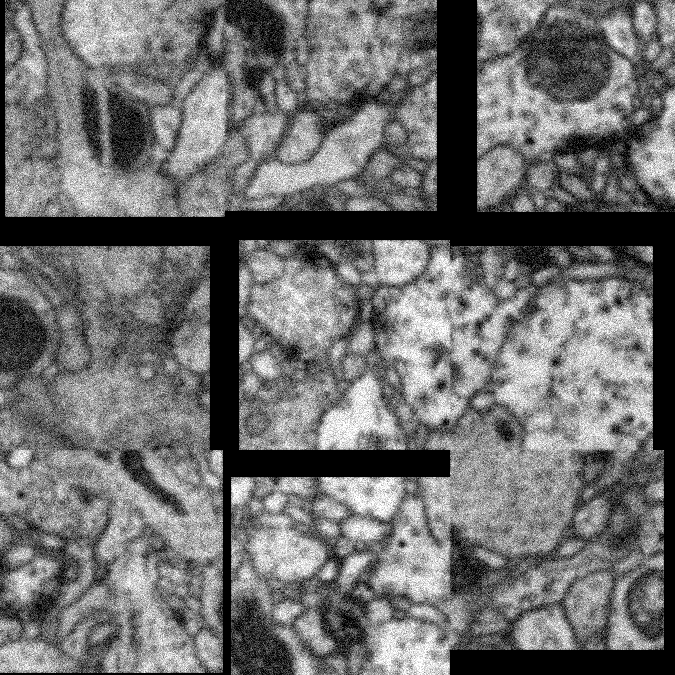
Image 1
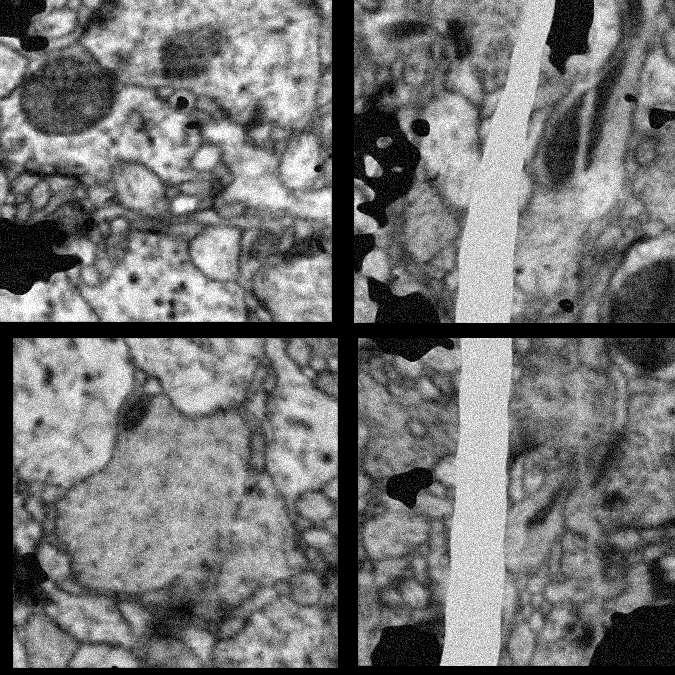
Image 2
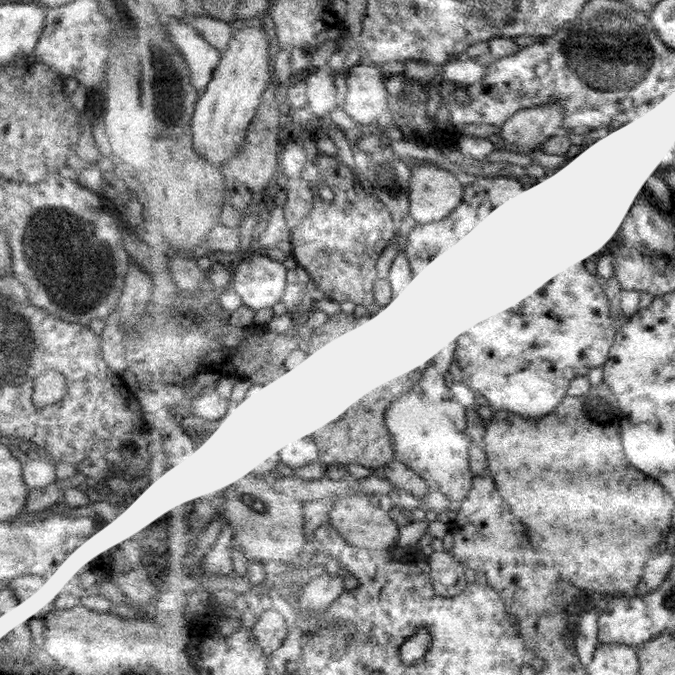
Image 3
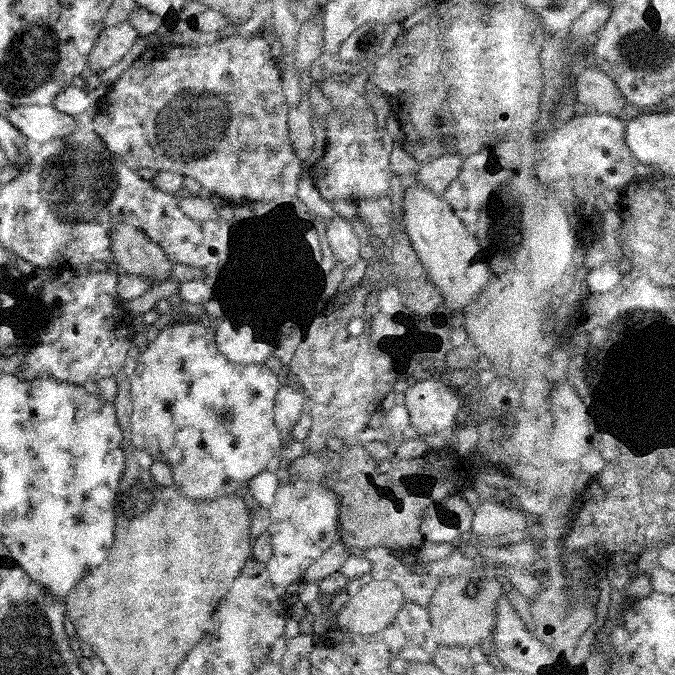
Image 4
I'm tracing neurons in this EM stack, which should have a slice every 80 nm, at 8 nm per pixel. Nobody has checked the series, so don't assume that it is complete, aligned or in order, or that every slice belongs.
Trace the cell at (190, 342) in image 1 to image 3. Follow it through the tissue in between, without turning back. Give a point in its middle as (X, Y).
(260, 282)

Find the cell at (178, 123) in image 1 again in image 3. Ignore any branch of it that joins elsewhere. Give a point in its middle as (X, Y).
(204, 61)

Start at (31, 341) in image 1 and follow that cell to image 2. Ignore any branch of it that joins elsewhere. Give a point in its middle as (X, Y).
(655, 311)

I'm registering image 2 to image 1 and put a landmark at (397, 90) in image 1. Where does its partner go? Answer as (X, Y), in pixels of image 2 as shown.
(214, 113)

